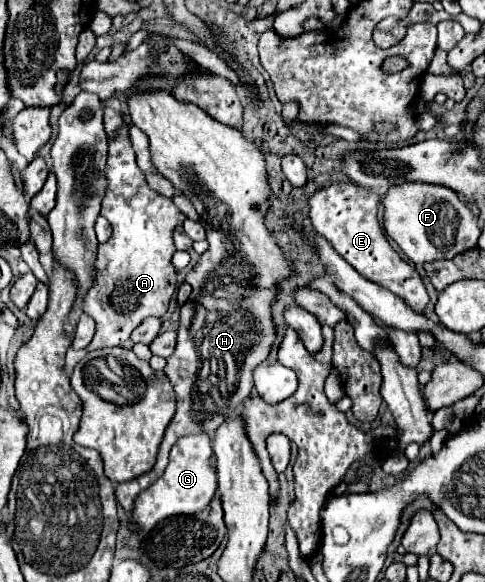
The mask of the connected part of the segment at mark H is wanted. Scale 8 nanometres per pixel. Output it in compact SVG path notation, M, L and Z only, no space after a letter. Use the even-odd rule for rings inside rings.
M155 89L145 93L131 93L131 97L127 99L127 105L129 105L131 121L149 137L149 153L151 153L153 165L199 211L199 223L205 225L207 241L209 241L209 249L199 257L199 263L187 275L187 283L193 287L193 291L187 303L181 307L177 347L165 365L165 375L169 377L177 393L177 411L161 441L155 467L149 473L137 479L119 483L115 487L119 503L123 505L125 511L131 511L133 499L163 475L167 467L169 451L179 437L195 435L195 433L213 435L219 429L219 425L225 419L233 417L237 413L237 407L251 395L253 369L267 359L269 349L273 345L271 303L277 293L275 285L279 279L289 277L291 269L283 259L283 253L279 251L277 243L273 241L273 237L263 225L263 213L267 211L265 199L269 195L263 153L253 143L245 141L239 129L213 121L213 117L197 109L197 105L189 101L179 101L169 91ZM225 225L229 225L231 229L227 231ZM211 273L223 273L223 287L207 285Z

